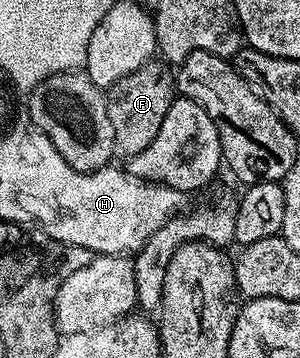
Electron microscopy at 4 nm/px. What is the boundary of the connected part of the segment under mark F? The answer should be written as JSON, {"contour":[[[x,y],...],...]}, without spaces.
{"contour":[[[160,59],[148,61],[138,67],[138,71],[130,71],[126,79],[118,79],[118,83],[106,90],[106,96],[110,127],[114,127],[114,154],[117,158],[131,159],[154,143],[158,130],[162,128],[162,119],[166,119],[166,111],[170,111],[177,99],[173,66]]]}

